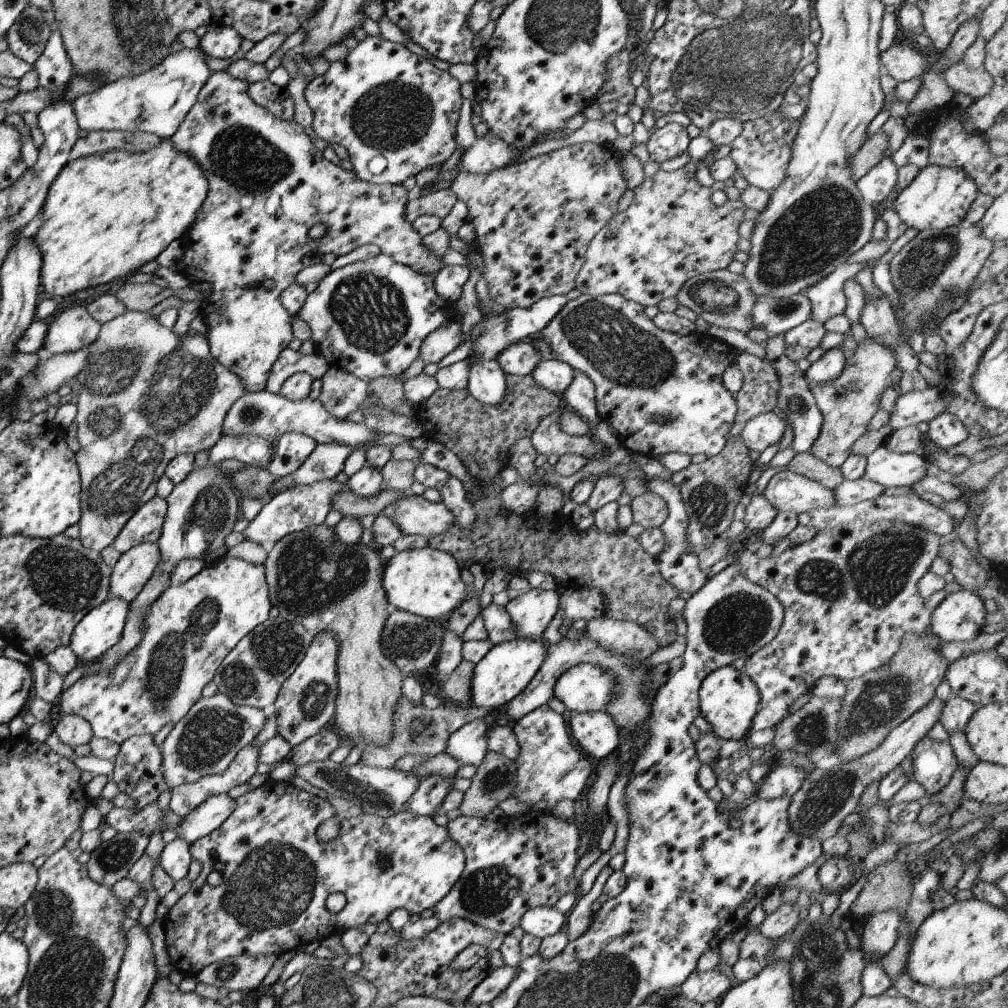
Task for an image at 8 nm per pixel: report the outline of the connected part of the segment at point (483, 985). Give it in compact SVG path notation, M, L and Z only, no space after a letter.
M503 965L495 970L488 970L488 975L473 988L467 1002L475 1006L483 1002L490 1002L509 986L515 974L517 974L517 966L511 968L511 966Z

